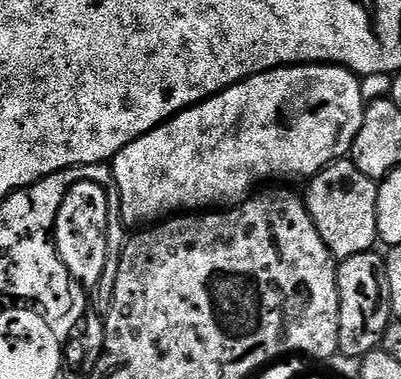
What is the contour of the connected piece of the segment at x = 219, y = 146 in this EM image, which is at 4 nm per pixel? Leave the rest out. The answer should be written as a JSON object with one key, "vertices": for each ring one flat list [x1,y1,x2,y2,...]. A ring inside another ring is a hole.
{"vertices":[[293,64,286,68,271,68,267,72,259,72,255,76,243,80,240,84,234,84,231,88,195,104,192,108,184,108,176,116,159,124,153,130,149,130,141,138,129,142,115,155,113,161,113,183,119,191,117,207,120,221,128,229,135,230,140,226,150,225,152,222,162,221,176,214,199,214,204,210,226,210,243,203,252,195,255,183,259,186,268,182,291,182,287,180,303,180,315,176,328,164,344,159,351,151,351,144,357,138,357,130,361,130,363,121,363,109,365,102,361,98,360,77,347,68,340,68,338,64]]}

